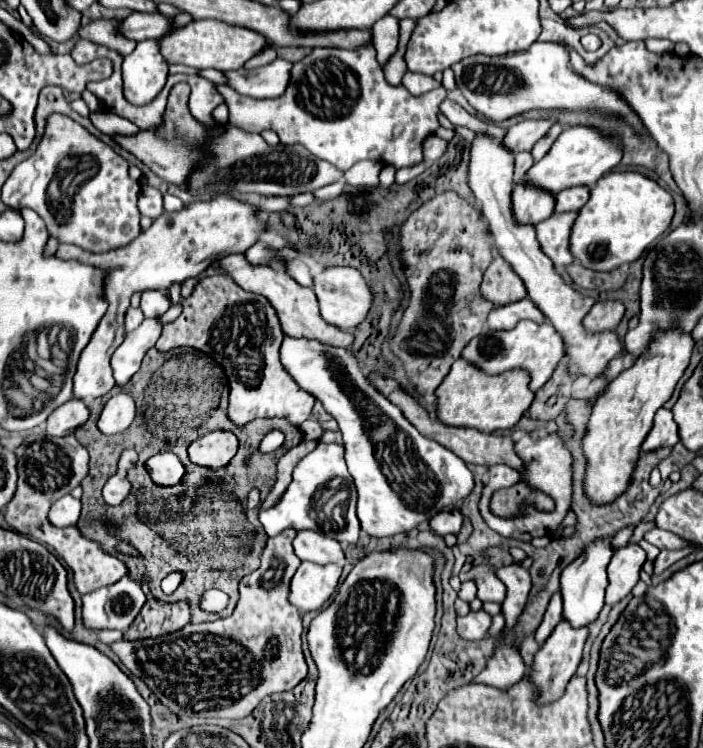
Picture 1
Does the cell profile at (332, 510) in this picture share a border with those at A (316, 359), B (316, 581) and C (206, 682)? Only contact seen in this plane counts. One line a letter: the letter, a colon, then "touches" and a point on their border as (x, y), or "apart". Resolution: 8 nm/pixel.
A: touches (354, 487)
B: apart
C: touches (282, 531)

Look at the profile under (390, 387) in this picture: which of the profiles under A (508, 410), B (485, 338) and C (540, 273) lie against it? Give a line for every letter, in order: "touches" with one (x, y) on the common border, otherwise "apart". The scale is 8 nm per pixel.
A: touches (469, 427)
B: apart
C: apart

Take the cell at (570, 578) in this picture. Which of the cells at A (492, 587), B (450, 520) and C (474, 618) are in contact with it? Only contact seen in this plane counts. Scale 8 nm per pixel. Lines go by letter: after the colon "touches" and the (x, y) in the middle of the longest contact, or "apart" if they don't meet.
A: apart
B: apart
C: apart

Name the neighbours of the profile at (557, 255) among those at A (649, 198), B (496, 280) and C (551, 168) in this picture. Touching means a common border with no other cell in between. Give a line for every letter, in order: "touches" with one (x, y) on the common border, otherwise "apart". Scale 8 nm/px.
A: touches (569, 237)
B: apart
C: apart

